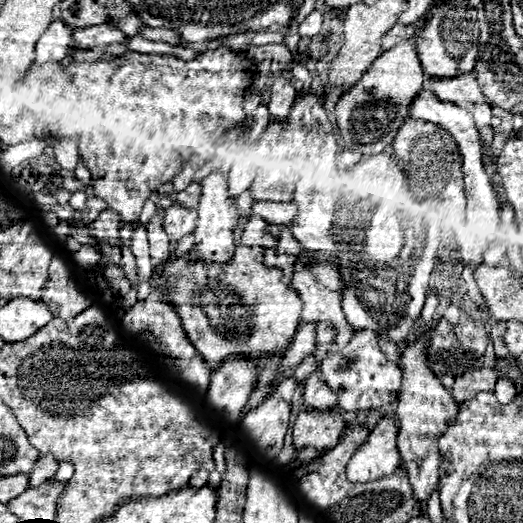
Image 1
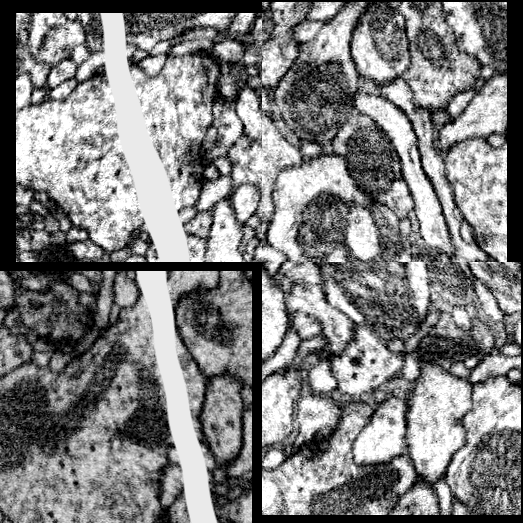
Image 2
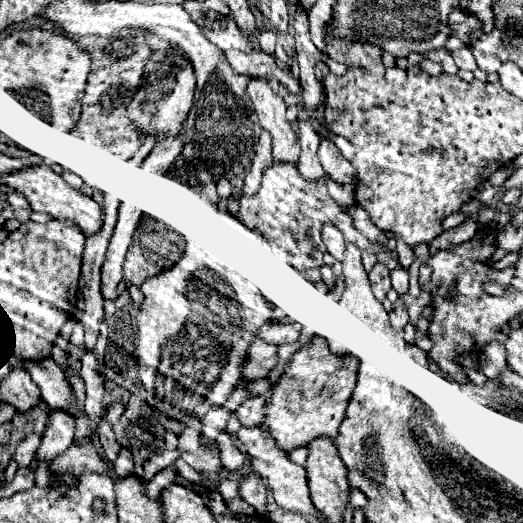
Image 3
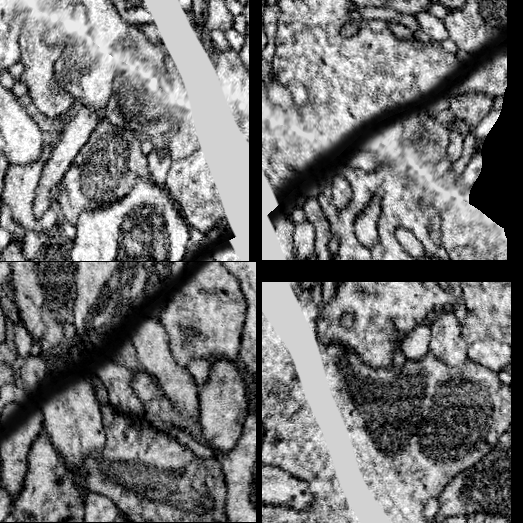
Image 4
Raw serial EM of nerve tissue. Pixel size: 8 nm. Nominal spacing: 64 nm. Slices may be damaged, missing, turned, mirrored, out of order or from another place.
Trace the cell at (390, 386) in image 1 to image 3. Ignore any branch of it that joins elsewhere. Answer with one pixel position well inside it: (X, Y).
(189, 446)

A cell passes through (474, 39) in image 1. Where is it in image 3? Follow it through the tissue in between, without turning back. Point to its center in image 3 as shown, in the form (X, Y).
(165, 99)

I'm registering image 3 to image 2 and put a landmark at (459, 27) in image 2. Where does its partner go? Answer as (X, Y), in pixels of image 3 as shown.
(76, 91)

